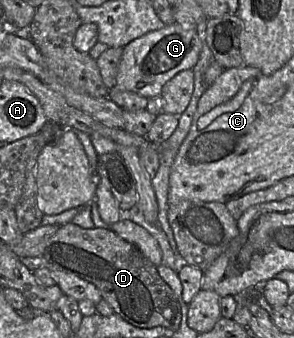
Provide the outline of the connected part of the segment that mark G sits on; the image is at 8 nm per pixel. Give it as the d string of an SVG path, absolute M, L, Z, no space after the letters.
M178 23L148 32L123 47L116 76L116 87L146 98L159 99L164 84L183 70L192 69L203 45L202 27L183 27Z

